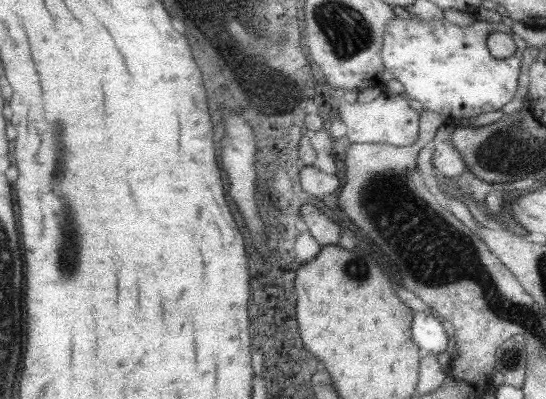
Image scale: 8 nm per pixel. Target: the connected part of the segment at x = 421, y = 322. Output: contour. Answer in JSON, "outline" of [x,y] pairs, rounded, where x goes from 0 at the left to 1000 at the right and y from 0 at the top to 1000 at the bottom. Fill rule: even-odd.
{"outline":[[[784,779],[760,782],[753,832],[773,885],[802,890],[815,882],[822,862],[824,845],[808,797],[789,789]]]}

